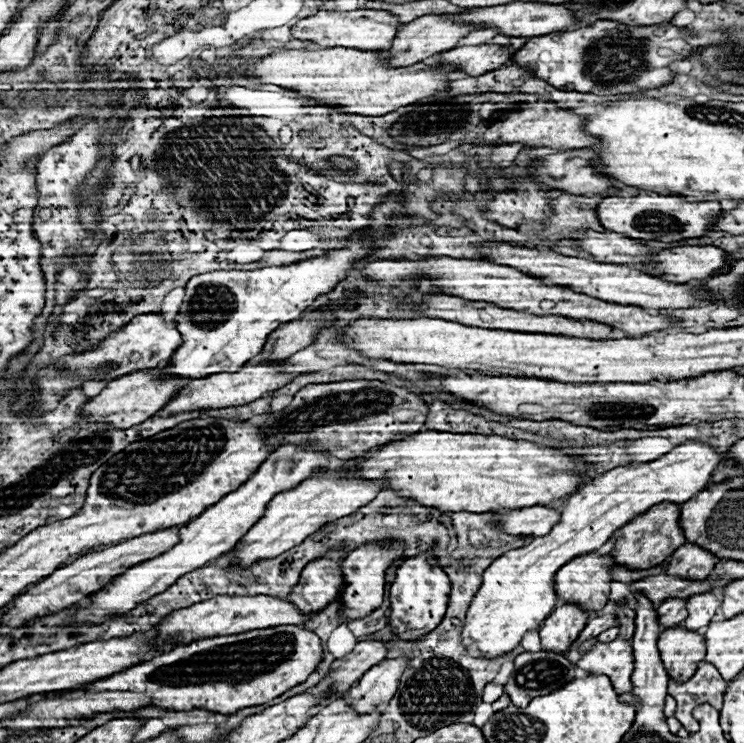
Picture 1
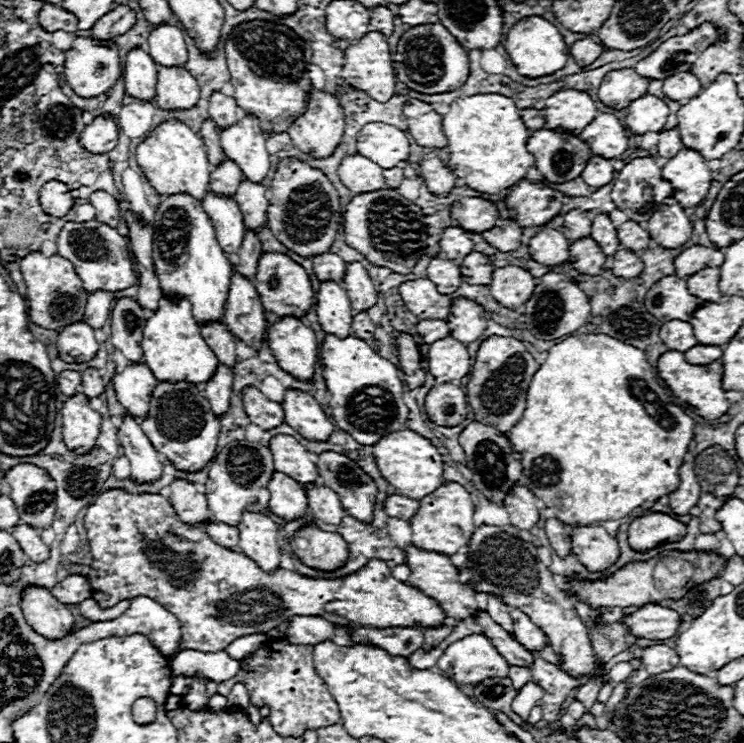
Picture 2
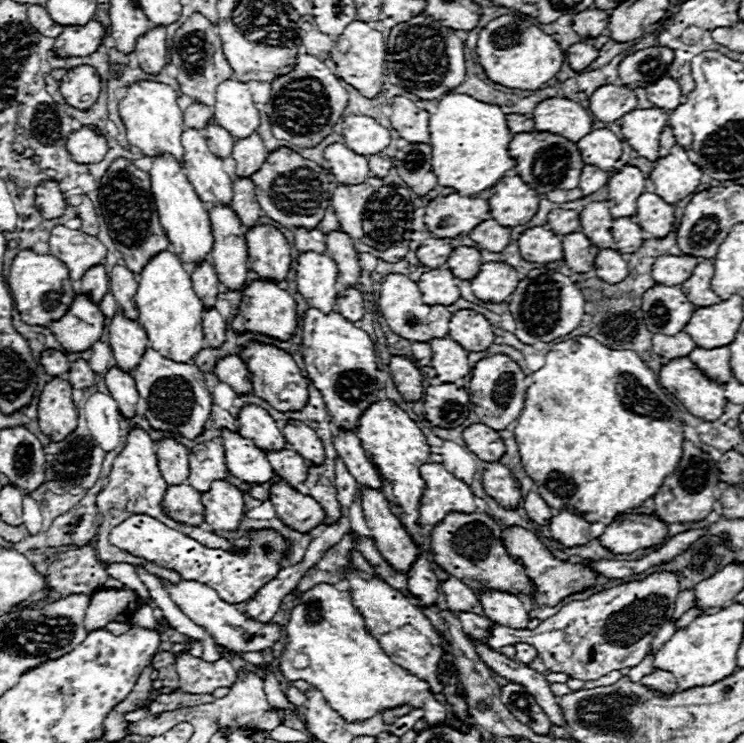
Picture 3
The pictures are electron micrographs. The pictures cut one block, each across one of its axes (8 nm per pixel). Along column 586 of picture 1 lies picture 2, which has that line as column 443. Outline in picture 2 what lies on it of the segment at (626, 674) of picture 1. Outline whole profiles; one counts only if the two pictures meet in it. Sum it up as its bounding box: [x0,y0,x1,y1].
[436,634,510,686]

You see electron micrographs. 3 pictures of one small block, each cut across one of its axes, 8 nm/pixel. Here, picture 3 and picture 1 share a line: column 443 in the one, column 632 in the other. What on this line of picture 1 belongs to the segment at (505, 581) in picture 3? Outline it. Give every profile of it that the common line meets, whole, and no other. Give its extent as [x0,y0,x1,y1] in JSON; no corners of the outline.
[612,502,686,570]

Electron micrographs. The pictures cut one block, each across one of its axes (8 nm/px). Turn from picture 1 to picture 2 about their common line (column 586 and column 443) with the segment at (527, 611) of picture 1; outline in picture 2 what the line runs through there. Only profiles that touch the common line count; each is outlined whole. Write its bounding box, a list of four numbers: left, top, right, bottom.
[412,482,474,554]

